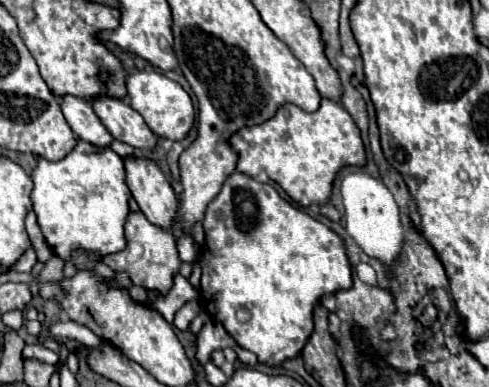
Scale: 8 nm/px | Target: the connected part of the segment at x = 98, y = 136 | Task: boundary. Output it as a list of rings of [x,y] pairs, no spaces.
[[[64,96],[60,106],[68,126],[80,140],[90,142],[92,146],[98,148],[108,148],[112,144],[114,140],[112,134],[104,128],[104,124],[100,122],[100,118],[96,116],[96,112],[88,102],[74,96]]]

